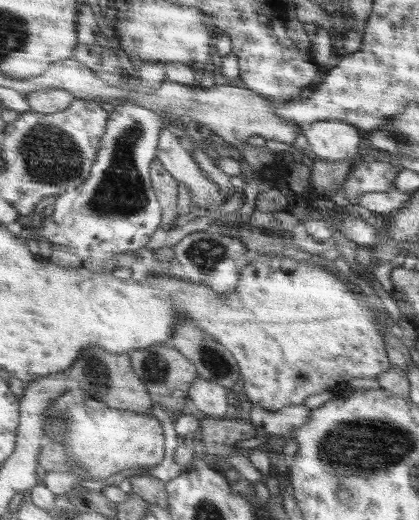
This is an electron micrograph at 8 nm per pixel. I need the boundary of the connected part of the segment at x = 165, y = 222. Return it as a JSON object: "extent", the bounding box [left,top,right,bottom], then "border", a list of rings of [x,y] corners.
{"extent":[152,159,179,227],"border":[[[158,159],[152,163],[152,186],[155,188],[156,198],[161,204],[161,226],[174,227],[174,220],[179,216],[179,213],[175,211],[179,187],[176,179],[163,167]]]}

